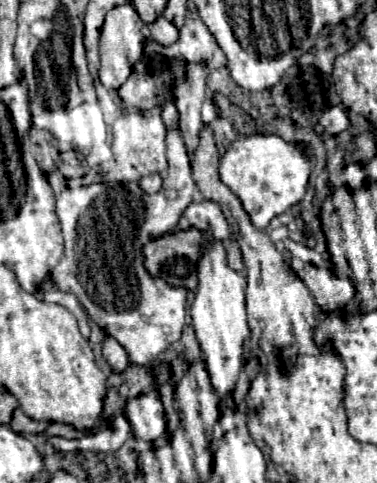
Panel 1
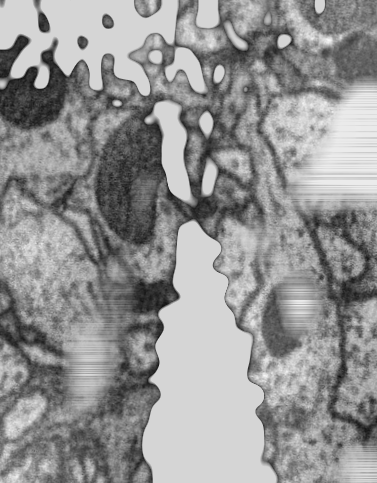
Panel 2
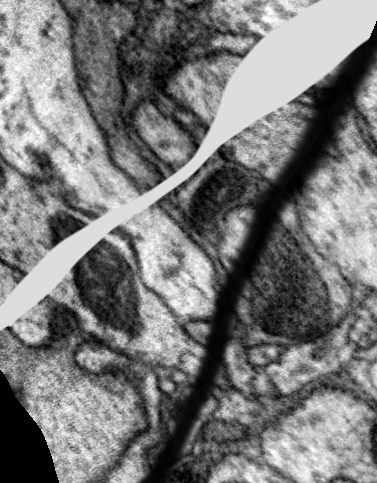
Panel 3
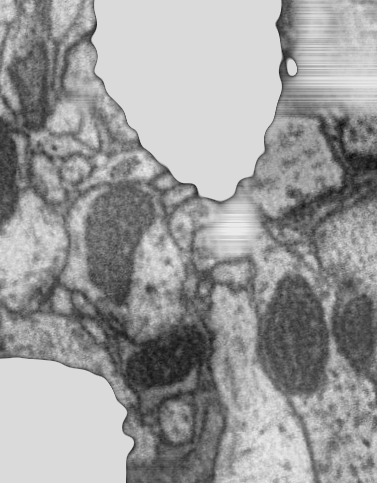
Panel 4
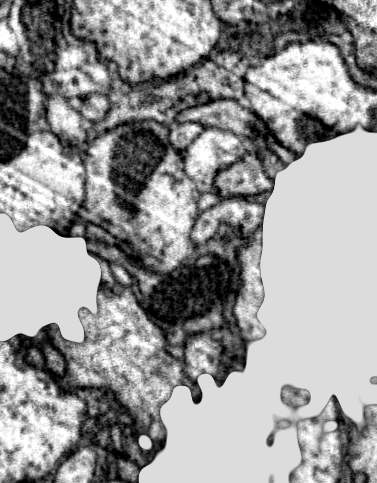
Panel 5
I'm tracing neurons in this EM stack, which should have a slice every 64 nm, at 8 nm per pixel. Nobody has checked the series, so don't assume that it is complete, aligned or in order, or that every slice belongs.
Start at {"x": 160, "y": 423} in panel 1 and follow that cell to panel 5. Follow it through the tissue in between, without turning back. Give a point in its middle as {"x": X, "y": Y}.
{"x": 203, "y": 355}

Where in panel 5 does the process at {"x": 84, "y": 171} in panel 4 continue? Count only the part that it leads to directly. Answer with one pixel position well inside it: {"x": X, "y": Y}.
{"x": 95, "y": 106}

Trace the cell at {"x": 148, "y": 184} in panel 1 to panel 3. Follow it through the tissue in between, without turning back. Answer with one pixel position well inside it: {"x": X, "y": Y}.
{"x": 259, "y": 355}

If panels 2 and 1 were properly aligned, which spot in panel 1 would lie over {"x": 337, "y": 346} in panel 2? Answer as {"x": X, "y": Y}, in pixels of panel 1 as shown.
{"x": 345, "y": 372}

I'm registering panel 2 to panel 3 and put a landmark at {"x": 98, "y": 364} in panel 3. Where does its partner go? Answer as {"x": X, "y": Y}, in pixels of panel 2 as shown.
{"x": 350, "y": 254}

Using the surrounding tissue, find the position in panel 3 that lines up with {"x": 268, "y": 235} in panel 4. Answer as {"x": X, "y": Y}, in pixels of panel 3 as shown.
{"x": 186, "y": 371}

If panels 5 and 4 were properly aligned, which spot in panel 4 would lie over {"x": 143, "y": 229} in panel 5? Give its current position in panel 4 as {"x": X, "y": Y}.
{"x": 125, "y": 292}

